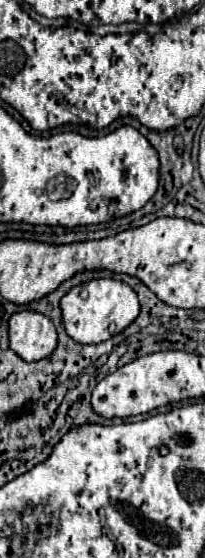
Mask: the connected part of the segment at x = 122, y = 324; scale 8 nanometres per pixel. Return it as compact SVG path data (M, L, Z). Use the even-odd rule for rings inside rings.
M109 278L91 280L73 288L67 296L63 296L61 310L65 332L73 340L77 340L79 344L99 344L113 338L115 334L121 334L129 324L133 324L141 312L141 304L135 290L129 284Z

